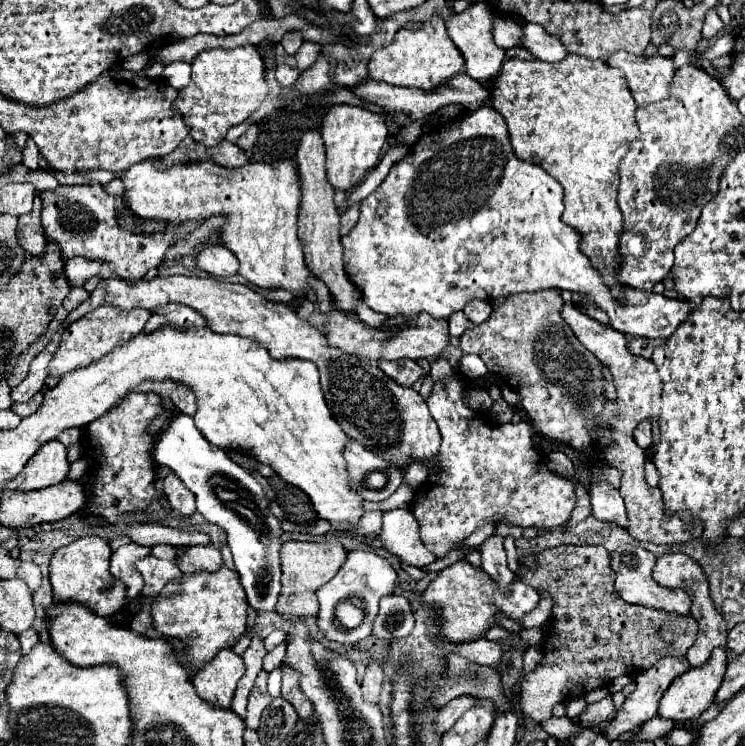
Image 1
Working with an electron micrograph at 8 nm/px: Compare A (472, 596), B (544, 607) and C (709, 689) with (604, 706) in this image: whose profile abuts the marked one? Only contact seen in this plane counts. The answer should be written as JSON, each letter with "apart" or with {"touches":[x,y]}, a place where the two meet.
{"A":"apart","B":"apart","C":"apart"}

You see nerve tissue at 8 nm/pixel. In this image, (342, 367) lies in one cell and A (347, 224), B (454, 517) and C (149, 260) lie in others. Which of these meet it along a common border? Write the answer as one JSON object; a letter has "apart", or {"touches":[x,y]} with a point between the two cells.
{"A":"apart","B":{"touches":[437,427]},"C":{"touches":[129,280]}}

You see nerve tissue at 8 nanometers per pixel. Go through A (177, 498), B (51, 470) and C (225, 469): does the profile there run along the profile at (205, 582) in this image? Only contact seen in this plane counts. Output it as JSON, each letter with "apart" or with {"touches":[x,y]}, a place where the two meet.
{"A":"apart","B":"apart","C":{"touches":[242,586]}}

